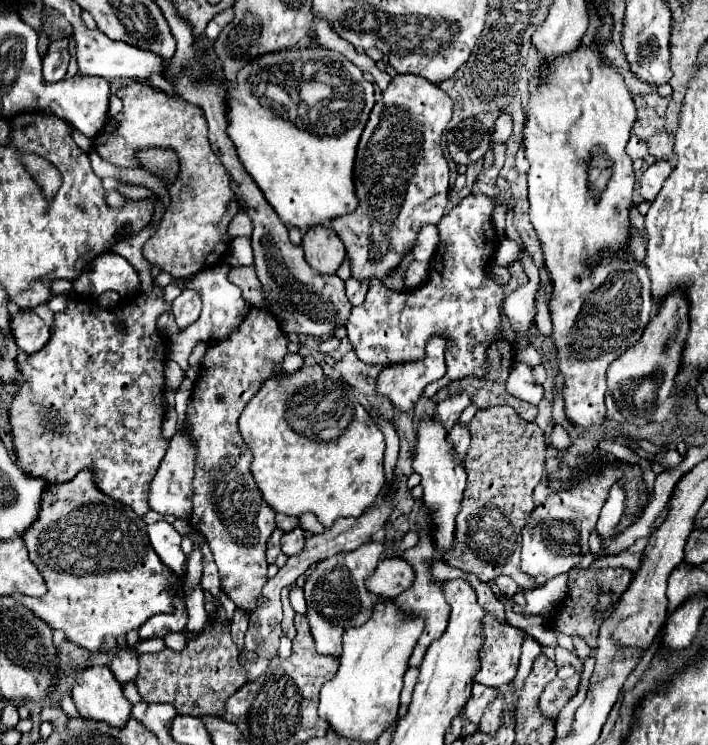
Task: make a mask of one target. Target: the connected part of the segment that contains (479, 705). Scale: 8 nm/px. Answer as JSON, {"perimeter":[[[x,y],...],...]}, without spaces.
{"perimeter":[[[475,684],[471,698],[469,698],[469,706],[465,706],[465,714],[461,714],[461,716],[467,716],[471,722],[479,724],[483,718],[485,706],[491,704],[495,698],[497,698],[497,688]]]}

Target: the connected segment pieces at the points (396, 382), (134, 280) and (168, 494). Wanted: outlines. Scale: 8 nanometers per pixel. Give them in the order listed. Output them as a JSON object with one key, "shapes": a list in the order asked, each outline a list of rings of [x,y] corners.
{"shapes":[[[[431,338],[429,346],[427,346],[427,358],[423,358],[421,362],[405,362],[405,364],[385,366],[377,378],[377,394],[385,396],[399,412],[409,414],[415,408],[417,400],[421,398],[423,388],[445,376],[447,366],[445,366],[443,350],[445,350],[445,340],[443,338]]],[[[110,251],[95,258],[93,266],[79,276],[73,288],[93,298],[107,290],[119,292],[121,298],[129,298],[141,292],[141,280],[139,272],[124,257]]],[[[183,422],[183,428],[175,432],[175,436],[169,442],[167,454],[161,460],[161,466],[151,482],[151,492],[149,492],[149,506],[151,510],[165,514],[165,516],[175,516],[175,518],[189,518],[191,514],[191,494],[193,494],[193,476],[195,476],[195,444],[191,442],[191,436],[187,434],[187,424]]]]}

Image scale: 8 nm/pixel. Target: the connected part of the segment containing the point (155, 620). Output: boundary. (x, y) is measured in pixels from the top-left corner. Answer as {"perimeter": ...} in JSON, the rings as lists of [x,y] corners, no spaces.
{"perimeter":[[[177,596],[177,610],[175,610],[175,614],[157,614],[157,616],[149,618],[143,626],[139,626],[137,632],[139,632],[141,640],[147,640],[147,638],[165,638],[171,632],[183,632],[185,624],[187,624],[185,604]]]}

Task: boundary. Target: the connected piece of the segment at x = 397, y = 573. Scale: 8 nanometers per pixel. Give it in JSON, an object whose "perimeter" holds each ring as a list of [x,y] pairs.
{"perimeter":[[[403,558],[381,560],[373,578],[369,578],[369,590],[373,594],[395,598],[397,594],[405,592],[415,582],[415,570]]]}

